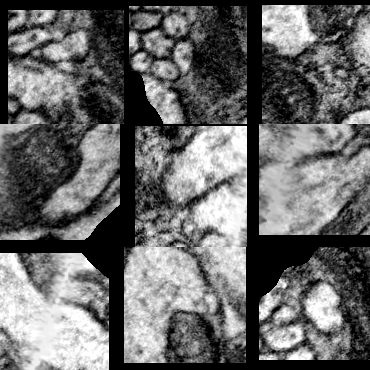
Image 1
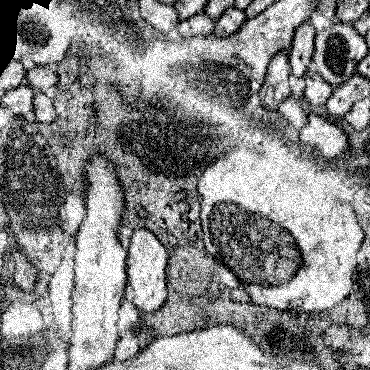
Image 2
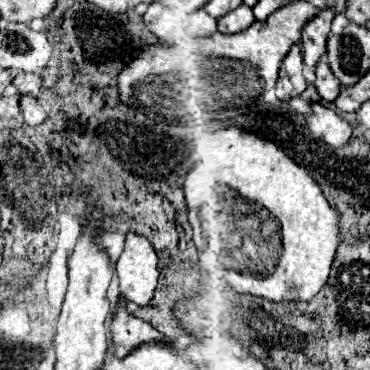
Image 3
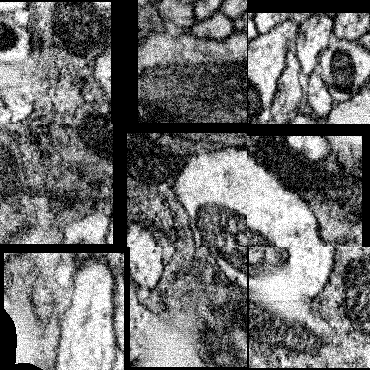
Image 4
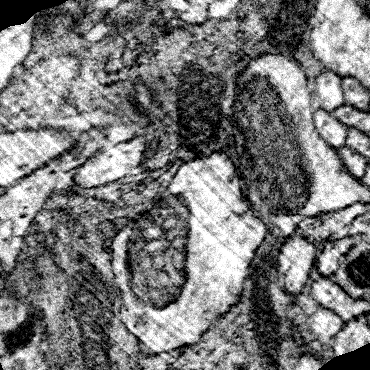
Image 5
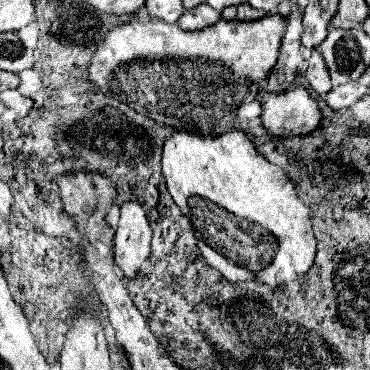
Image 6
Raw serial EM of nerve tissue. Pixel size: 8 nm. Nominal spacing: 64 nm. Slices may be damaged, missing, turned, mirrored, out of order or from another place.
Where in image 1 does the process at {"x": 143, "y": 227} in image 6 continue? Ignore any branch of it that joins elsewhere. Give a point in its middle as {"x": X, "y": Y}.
{"x": 315, "y": 130}

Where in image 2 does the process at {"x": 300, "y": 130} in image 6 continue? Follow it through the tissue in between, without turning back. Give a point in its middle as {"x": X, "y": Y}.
{"x": 331, "y": 139}

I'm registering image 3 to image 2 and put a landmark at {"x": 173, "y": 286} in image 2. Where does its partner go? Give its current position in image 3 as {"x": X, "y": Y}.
{"x": 164, "y": 288}

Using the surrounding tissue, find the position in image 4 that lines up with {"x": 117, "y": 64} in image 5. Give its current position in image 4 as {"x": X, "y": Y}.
{"x": 38, "y": 194}

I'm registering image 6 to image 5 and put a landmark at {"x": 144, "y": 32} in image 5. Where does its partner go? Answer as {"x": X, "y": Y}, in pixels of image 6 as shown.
{"x": 24, "y": 152}

